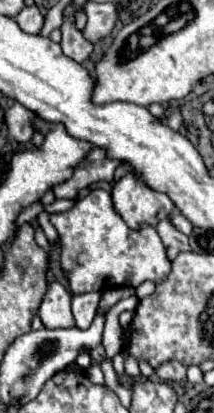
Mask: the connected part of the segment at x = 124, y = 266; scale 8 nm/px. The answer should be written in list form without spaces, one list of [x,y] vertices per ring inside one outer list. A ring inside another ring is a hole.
[[[92,189],[70,211],[50,215],[50,221],[62,239],[62,269],[68,273],[74,295],[104,291],[114,285],[138,287],[142,281],[154,281],[158,285],[166,281],[172,269],[156,229],[128,229],[106,189]]]

